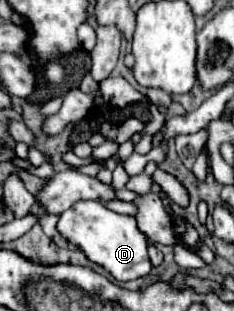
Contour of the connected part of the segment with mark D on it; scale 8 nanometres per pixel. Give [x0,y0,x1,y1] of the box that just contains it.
[58,201,152,281]

